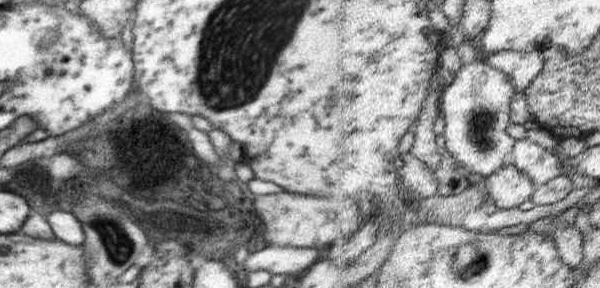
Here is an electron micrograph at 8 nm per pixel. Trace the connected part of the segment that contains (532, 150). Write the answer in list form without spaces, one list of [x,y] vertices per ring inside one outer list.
[[[523,139],[517,142],[512,158],[523,172],[531,175],[537,187],[561,176],[563,163],[554,149]]]

